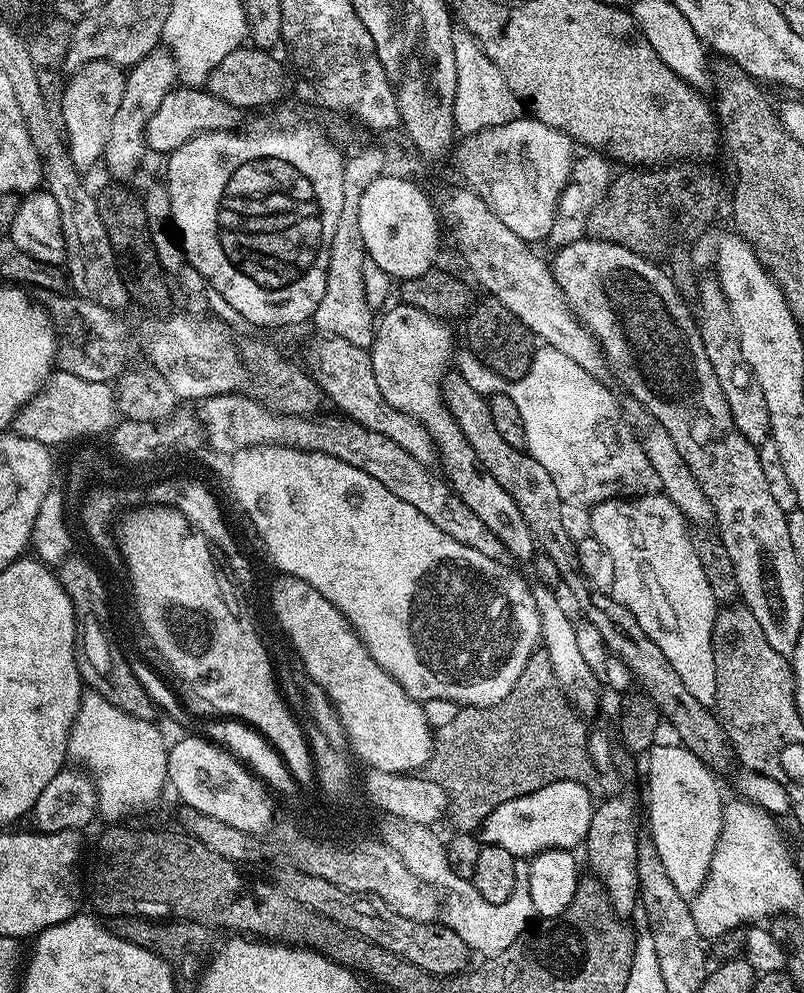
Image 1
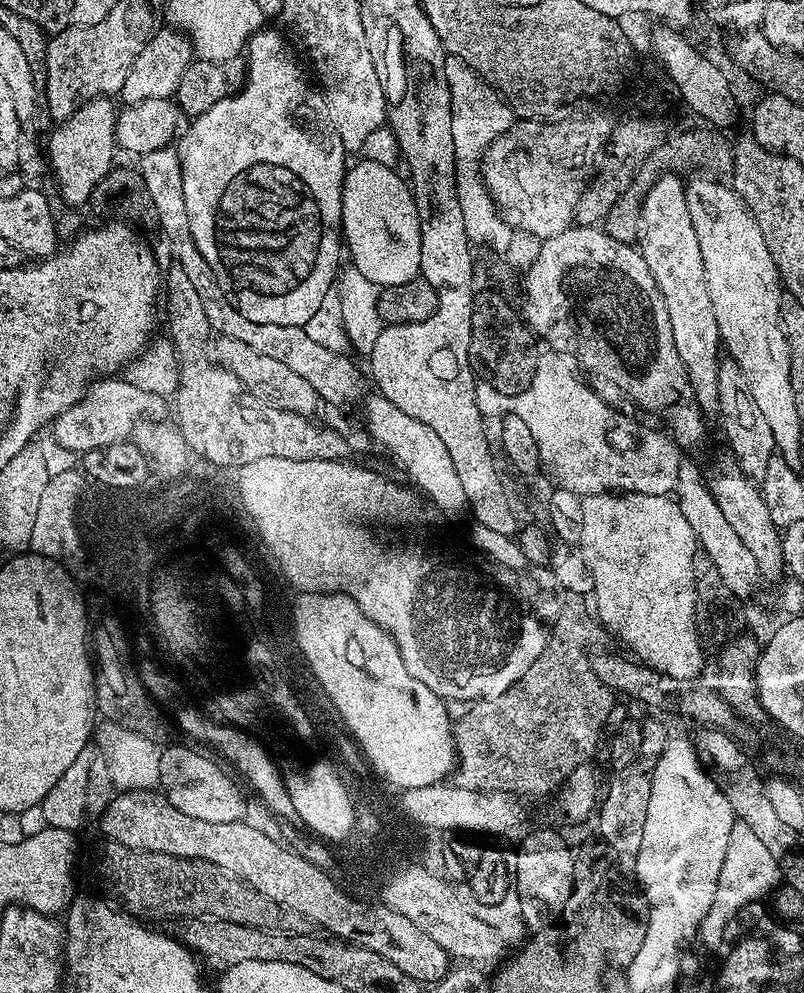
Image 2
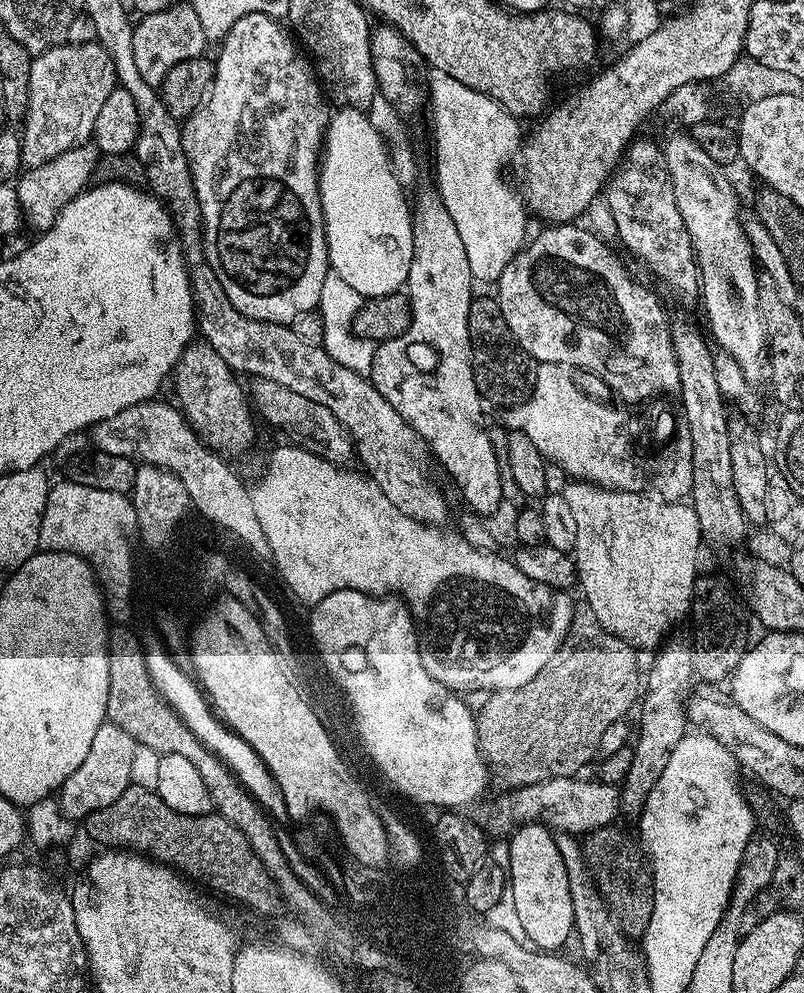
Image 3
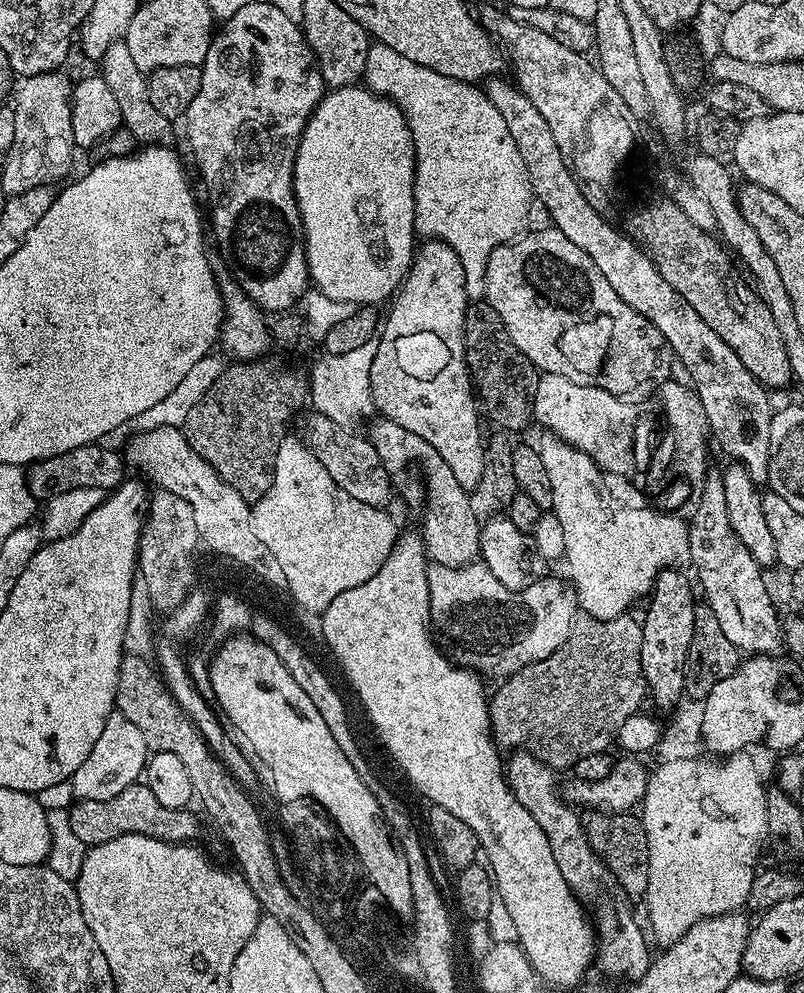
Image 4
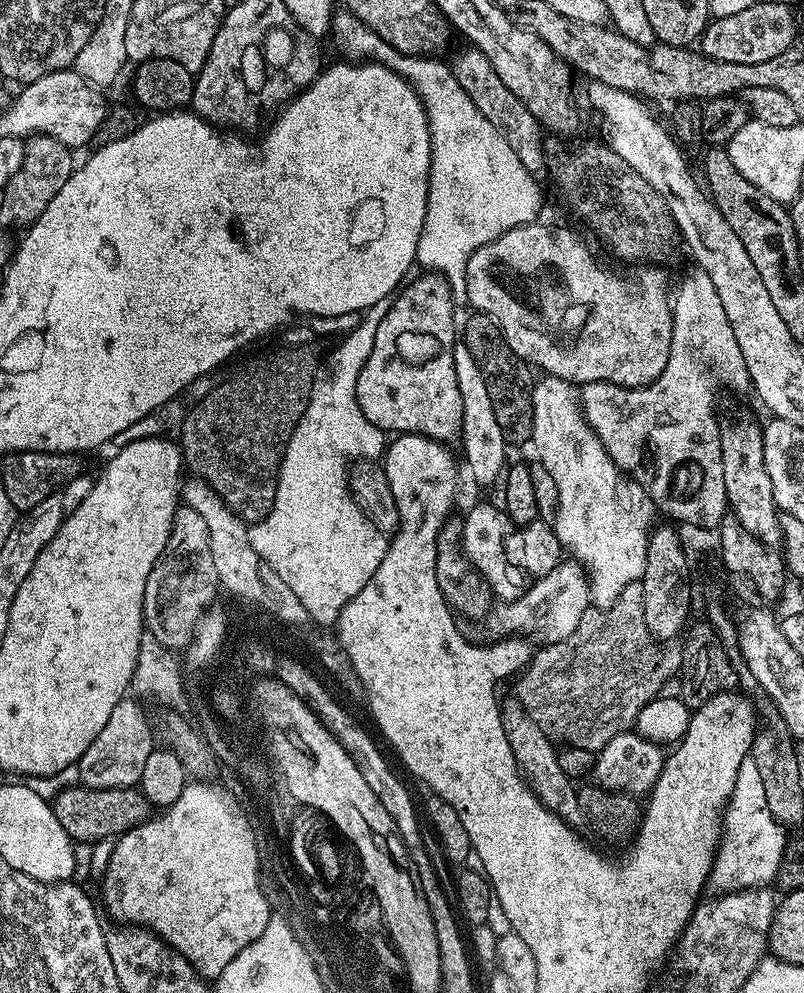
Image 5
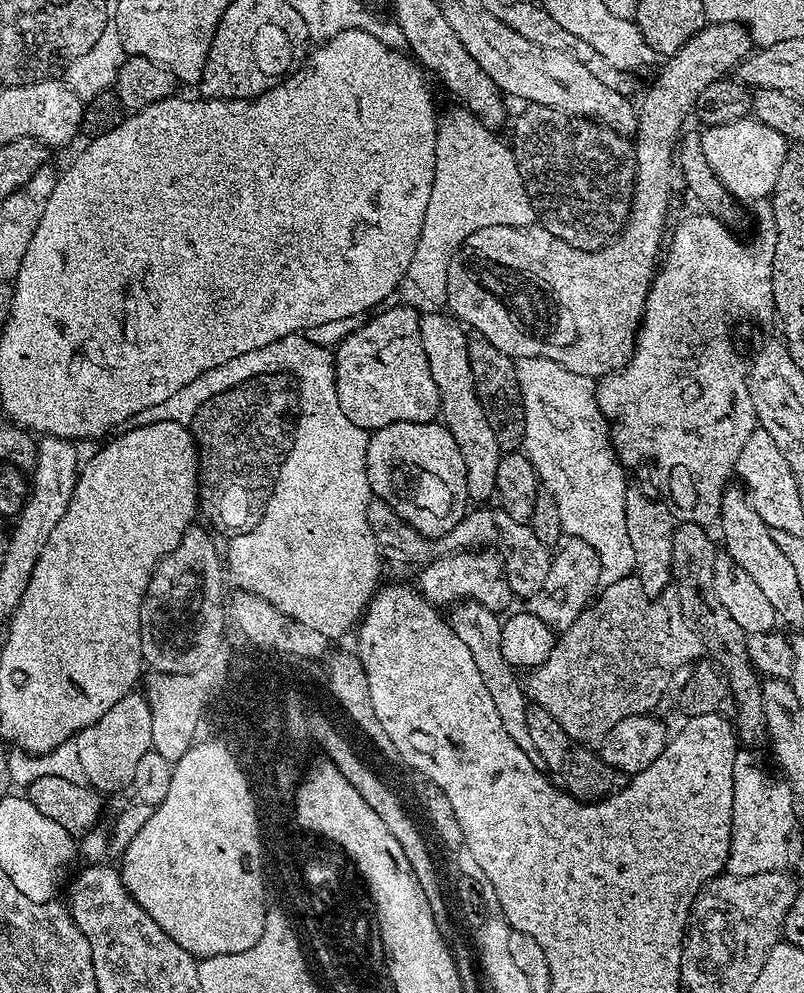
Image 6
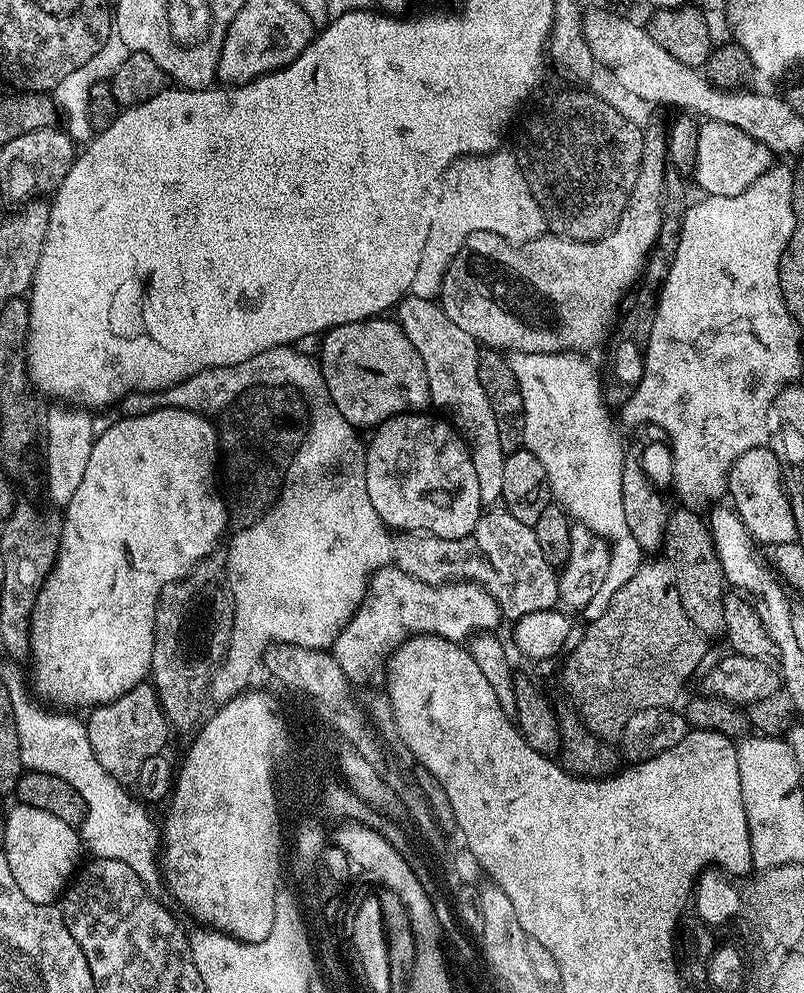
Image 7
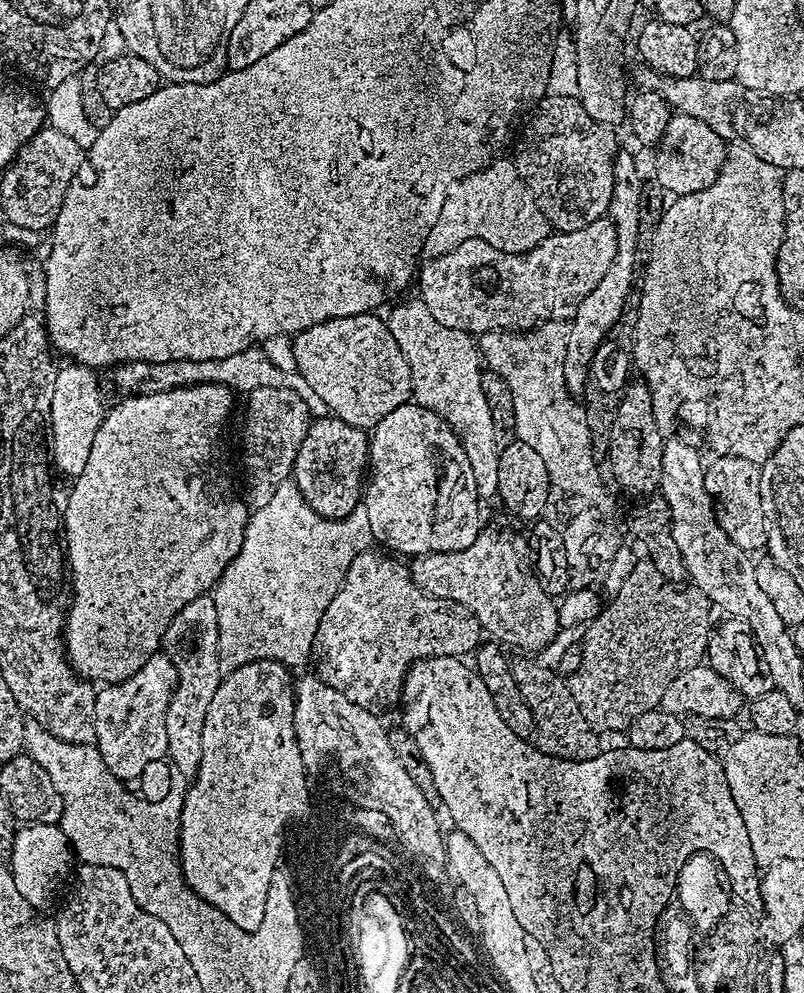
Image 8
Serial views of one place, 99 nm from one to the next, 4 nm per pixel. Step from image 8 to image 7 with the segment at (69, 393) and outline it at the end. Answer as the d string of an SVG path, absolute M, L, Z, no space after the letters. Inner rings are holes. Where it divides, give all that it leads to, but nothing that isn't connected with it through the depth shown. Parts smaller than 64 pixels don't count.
M80 406L49 407L44 417L46 443L42 453L42 472L46 477L46 496L59 506L66 506L86 474L90 462L90 450L94 439L92 420L87 411Z

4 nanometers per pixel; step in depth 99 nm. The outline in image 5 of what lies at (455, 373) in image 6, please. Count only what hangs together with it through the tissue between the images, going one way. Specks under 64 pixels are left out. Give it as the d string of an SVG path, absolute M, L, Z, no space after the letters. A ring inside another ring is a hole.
M463 342L457 343L452 348L452 363L456 366L456 382L462 406L458 445L460 444L461 450L464 451L464 464L468 467L474 483L492 484L495 480L497 483L506 468L506 463L504 464L506 441L494 418L494 410L490 406L486 386L480 380L480 374L472 364L470 350L466 350Z

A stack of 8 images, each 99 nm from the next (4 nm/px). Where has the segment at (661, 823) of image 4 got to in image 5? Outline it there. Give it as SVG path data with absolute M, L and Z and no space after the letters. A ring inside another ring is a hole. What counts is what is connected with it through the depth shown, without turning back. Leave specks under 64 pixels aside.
M751 758L746 759L736 775L732 797L724 807L720 845L716 847L712 872L708 876L711 891L723 894L771 885L776 879L778 862L782 862L785 843L785 825L779 824L774 814L770 814L770 806L766 806L762 774L758 774L758 766L754 766Z

